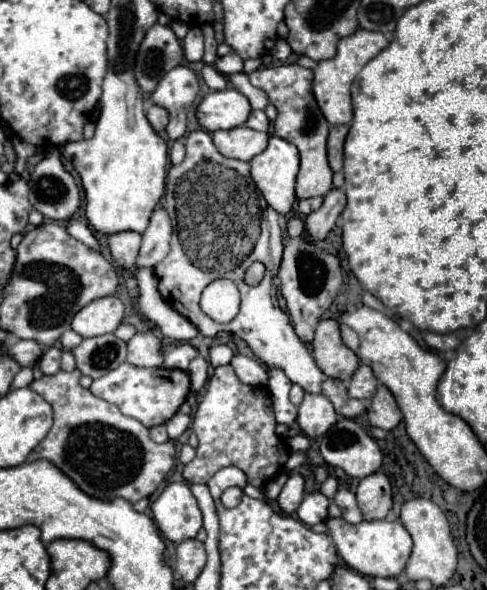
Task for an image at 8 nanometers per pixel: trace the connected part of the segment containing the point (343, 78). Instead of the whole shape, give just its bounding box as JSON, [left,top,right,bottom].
[312,28,388,126]

